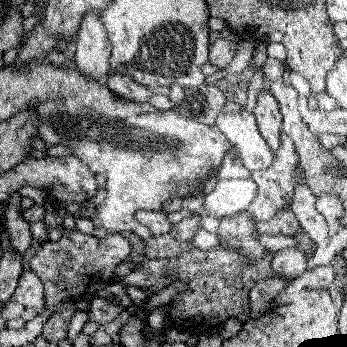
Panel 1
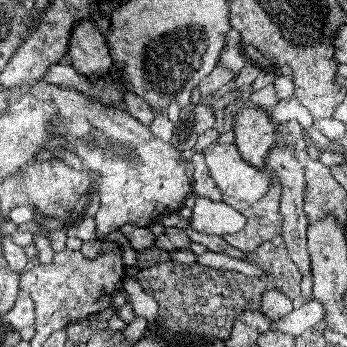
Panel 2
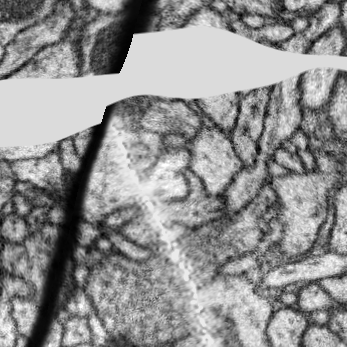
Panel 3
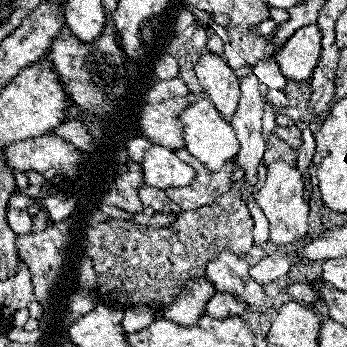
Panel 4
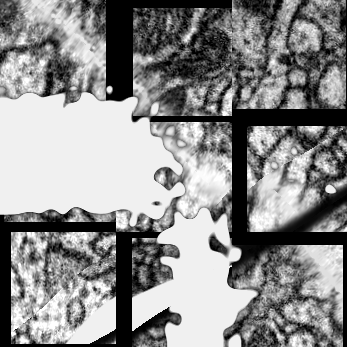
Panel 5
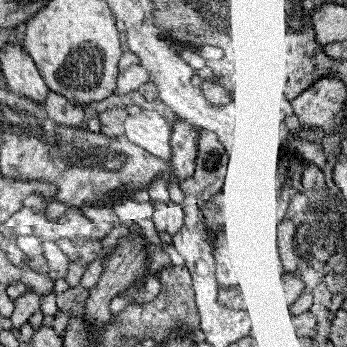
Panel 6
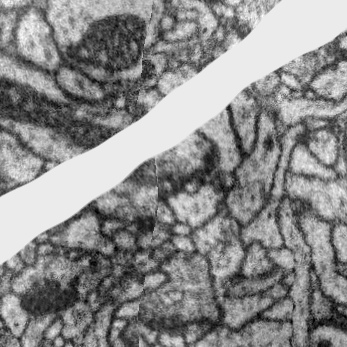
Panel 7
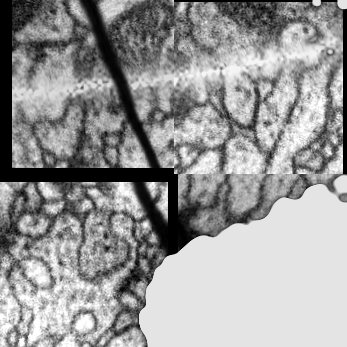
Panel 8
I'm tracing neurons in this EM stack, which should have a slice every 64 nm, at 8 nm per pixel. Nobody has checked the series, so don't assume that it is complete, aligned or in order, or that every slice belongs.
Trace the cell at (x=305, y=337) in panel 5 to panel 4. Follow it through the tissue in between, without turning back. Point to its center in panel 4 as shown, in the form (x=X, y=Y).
(x=296, y=327)

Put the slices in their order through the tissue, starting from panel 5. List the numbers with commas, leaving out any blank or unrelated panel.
5, 8, 3, 4, 2, 1, 7, 6

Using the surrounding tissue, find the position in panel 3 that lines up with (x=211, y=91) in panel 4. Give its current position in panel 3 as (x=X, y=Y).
(x=210, y=114)

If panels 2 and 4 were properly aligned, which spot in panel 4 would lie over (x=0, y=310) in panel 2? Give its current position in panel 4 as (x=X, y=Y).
(x=0, y=281)

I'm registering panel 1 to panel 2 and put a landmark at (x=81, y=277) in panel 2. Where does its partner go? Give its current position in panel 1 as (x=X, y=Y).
(x=90, y=259)

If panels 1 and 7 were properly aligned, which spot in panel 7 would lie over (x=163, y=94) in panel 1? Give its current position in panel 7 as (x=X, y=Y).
(x=113, y=87)

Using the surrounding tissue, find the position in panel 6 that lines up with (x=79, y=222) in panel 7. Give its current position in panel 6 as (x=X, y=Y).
(x=25, y=213)

